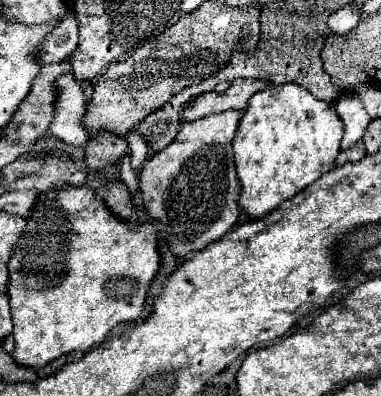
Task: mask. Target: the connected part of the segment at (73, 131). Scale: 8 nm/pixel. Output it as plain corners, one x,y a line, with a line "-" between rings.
73,71
59,75
55,84
55,115
49,132
69,145
84,147
90,135
81,123
87,107
83,91
75,80

